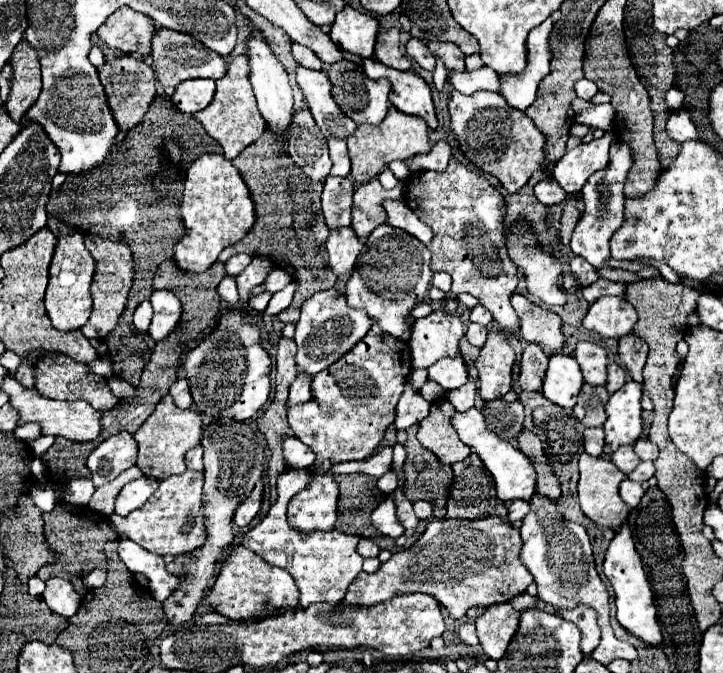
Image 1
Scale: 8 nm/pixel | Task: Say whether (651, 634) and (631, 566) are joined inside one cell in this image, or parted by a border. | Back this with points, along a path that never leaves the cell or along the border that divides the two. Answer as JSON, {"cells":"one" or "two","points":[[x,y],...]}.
{"cells":"one","points":[[640,601]]}

